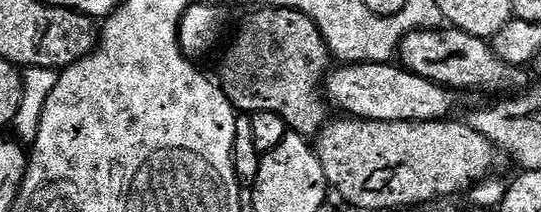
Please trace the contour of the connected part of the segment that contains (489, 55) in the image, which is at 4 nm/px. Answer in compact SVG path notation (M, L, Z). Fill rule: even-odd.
M453 27L416 30L408 34L401 44L400 61L411 73L455 91L506 89L509 85L518 85L522 81L521 68L505 65L485 40Z

